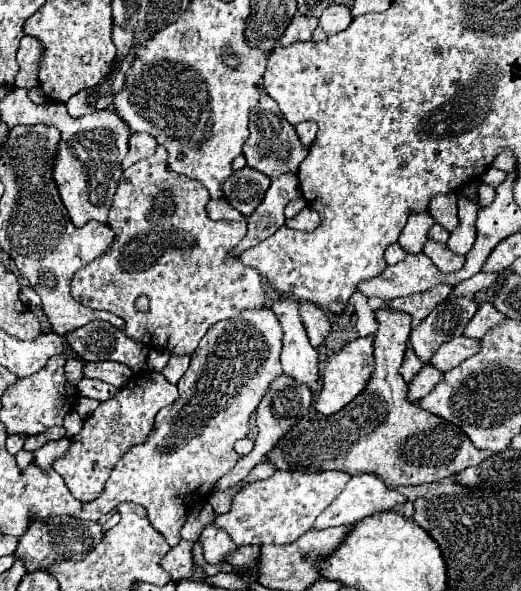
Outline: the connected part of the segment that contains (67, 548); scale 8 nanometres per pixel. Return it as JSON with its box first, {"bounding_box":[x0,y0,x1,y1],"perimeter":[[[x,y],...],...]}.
{"bounding_box":[16,513,120,572],"perimeter":[[[115,513],[103,526],[96,524],[92,520],[80,520],[74,516],[56,516],[50,522],[38,522],[32,520],[28,530],[20,536],[18,548],[16,548],[16,558],[24,562],[28,572],[34,570],[48,570],[52,564],[62,562],[62,560],[82,560],[86,558],[86,554],[90,554],[90,550],[94,550],[94,546],[100,542],[104,532],[114,527],[120,520],[120,515]]]}

